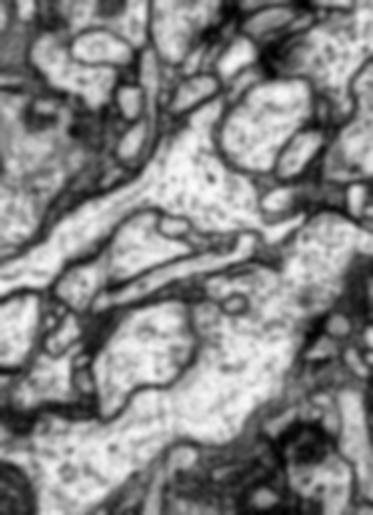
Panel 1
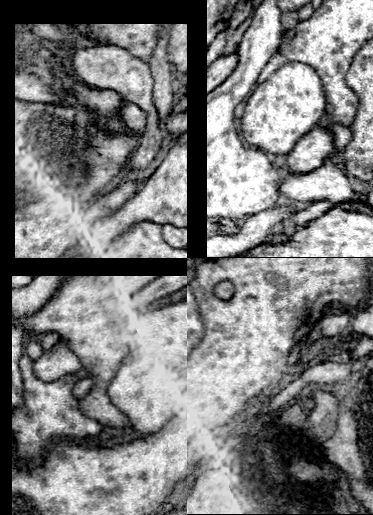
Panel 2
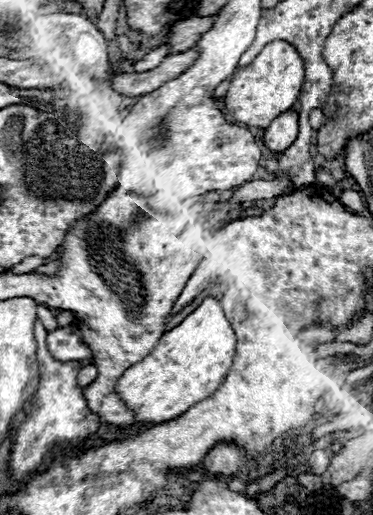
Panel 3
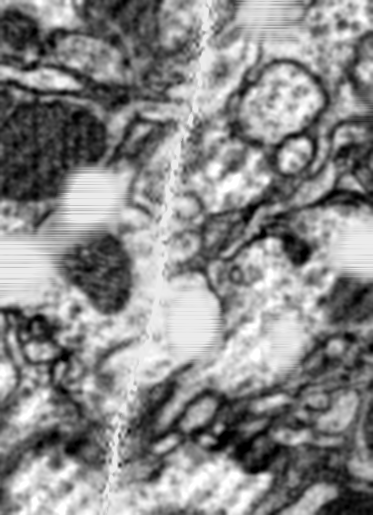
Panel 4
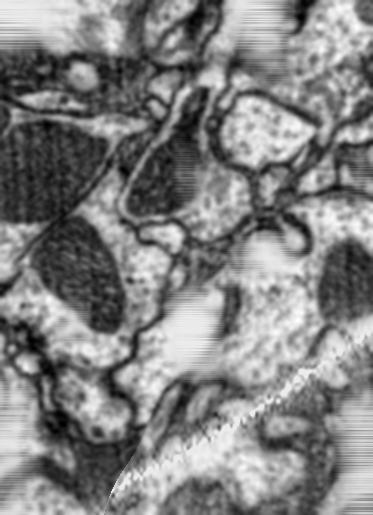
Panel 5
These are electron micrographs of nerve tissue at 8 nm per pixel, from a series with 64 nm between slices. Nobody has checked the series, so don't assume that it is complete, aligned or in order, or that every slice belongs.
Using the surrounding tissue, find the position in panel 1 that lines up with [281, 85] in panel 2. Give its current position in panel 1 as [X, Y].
[260, 104]

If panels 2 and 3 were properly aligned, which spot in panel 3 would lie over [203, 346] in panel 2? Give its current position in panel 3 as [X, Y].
[232, 376]

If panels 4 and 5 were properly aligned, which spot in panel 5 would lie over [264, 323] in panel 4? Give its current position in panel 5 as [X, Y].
[263, 318]

